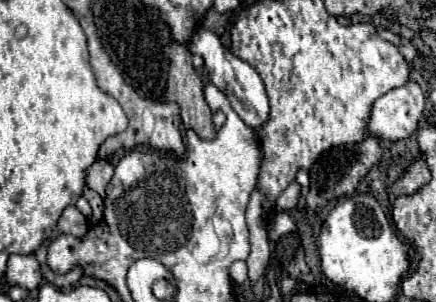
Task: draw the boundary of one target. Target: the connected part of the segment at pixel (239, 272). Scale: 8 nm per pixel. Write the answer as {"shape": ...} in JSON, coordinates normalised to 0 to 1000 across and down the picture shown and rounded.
{"shape":[[[537,868],[528,881],[528,921],[537,940],[560,940],[569,927],[569,894],[564,894],[564,874],[560,868]]]}

